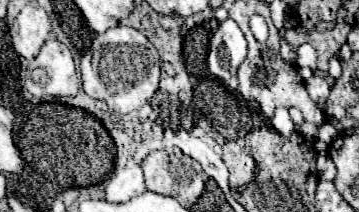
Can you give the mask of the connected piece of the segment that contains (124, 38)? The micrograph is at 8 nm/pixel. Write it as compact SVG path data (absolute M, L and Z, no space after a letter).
M115 26L105 34L97 34L91 44L91 76L83 80L83 90L91 98L107 102L113 112L129 114L145 106L159 88L159 52L135 28Z

